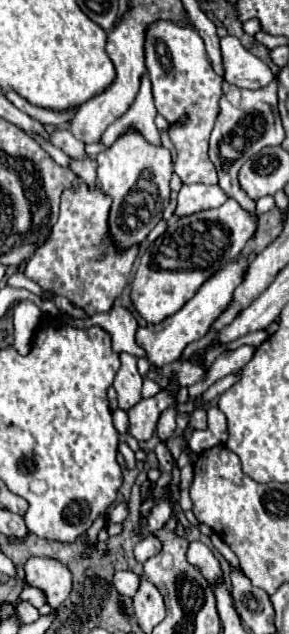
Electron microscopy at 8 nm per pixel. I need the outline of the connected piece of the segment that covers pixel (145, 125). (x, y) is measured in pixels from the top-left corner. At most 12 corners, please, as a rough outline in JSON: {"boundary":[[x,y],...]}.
{"boundary":[[140,79],[132,107],[106,129],[102,143],[136,131],[162,145],[150,79]]}

